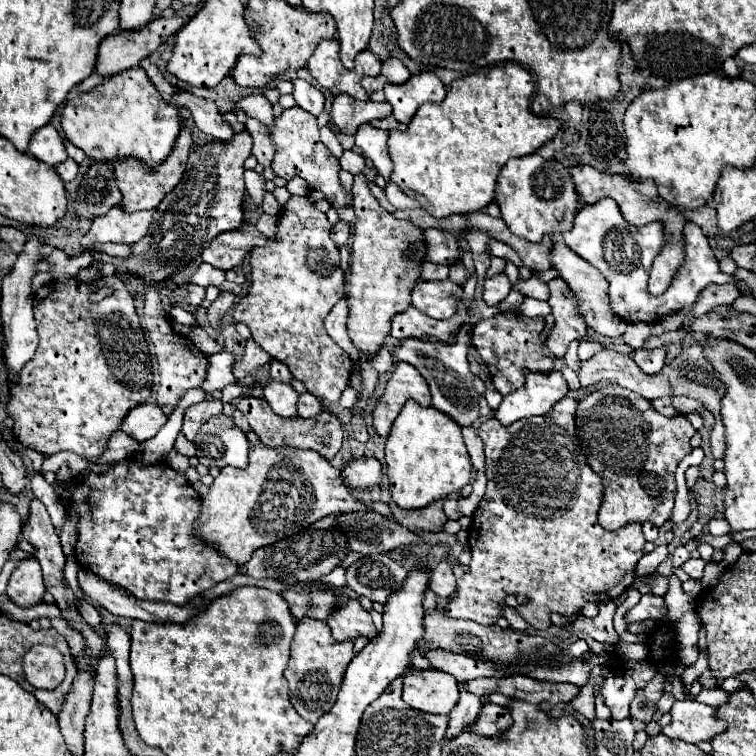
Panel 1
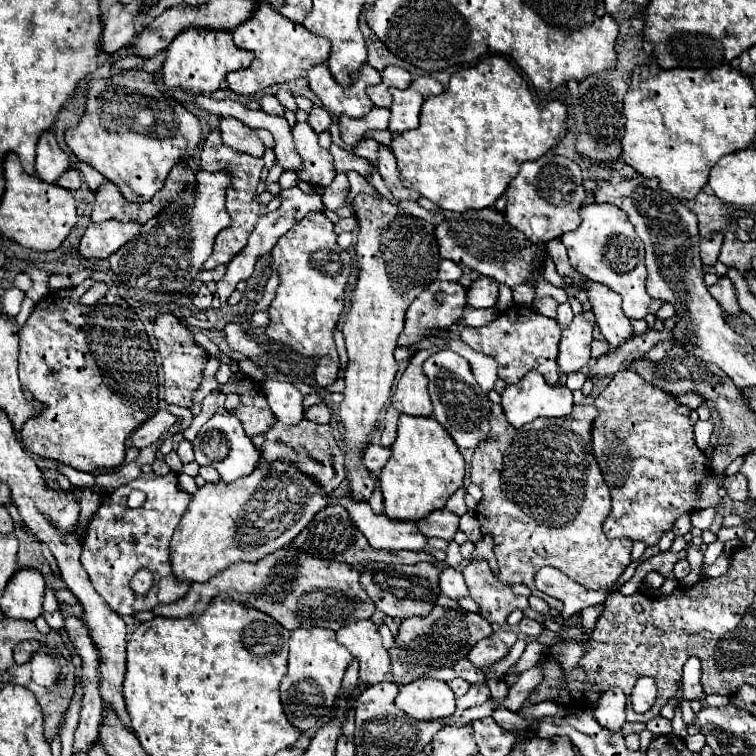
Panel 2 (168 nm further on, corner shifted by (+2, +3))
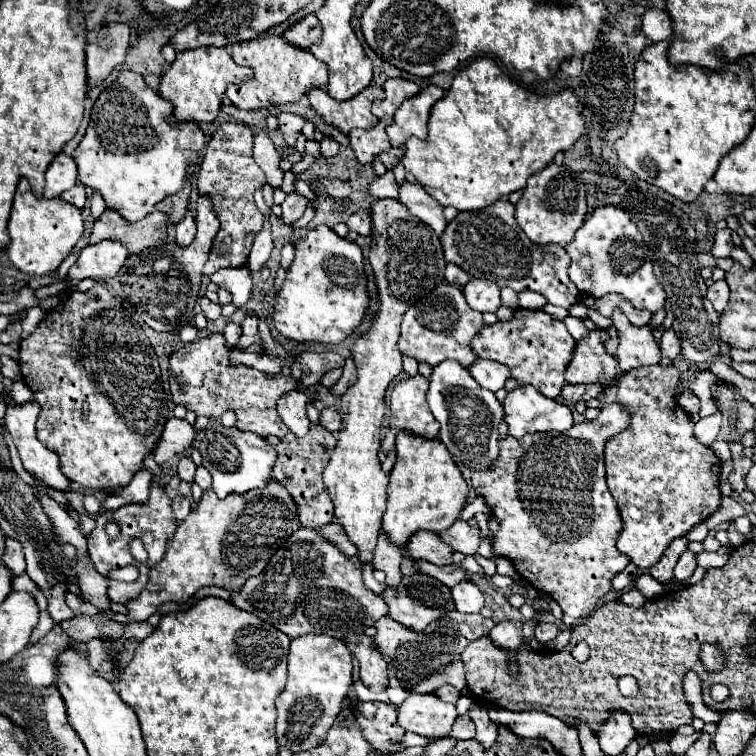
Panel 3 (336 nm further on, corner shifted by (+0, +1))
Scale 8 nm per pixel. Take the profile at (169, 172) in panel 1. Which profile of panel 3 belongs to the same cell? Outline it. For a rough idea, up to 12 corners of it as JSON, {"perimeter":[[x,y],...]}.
{"perimeter":[[115,210],[95,220],[91,244],[117,240],[129,254],[161,244],[189,246],[195,218],[167,226],[165,214],[139,222]]}

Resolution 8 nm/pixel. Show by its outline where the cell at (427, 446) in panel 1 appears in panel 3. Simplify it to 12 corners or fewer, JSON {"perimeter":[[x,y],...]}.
{"perimeter":[[397,434],[383,532],[443,532],[467,482],[437,440]]}

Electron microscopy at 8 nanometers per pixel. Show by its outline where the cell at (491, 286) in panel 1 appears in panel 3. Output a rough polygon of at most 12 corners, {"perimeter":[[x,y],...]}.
{"perimeter":[[471,280],[463,294],[477,312],[501,306],[495,282]]}

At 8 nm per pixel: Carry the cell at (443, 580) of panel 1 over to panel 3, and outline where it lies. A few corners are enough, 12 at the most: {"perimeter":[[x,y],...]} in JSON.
{"perimeter":[[461,582],[453,590],[459,612],[479,612],[483,592],[473,582]]}

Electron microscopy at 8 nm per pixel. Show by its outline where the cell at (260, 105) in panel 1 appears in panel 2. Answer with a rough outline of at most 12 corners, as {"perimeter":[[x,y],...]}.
{"perimeter":[[271,94],[259,100],[259,106],[267,114],[283,116],[283,106]]}

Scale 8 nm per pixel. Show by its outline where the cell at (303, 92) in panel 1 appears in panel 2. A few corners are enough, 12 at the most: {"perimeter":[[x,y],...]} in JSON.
{"perimeter":[[321,106],[309,112],[311,128],[323,132],[331,124],[331,114]]}

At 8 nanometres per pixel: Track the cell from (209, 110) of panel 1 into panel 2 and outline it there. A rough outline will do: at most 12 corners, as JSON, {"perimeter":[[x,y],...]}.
{"perimeter":[[219,118],[225,146],[263,156],[265,146],[237,118]]}

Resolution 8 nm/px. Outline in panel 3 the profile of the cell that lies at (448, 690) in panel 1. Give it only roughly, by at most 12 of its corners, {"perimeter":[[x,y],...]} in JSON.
{"perimeter":[[411,694],[399,726],[429,740],[445,738],[455,704]]}

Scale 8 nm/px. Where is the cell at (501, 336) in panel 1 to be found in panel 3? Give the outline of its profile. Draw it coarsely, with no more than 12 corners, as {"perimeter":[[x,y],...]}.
{"perimeter":[[517,308],[471,346],[557,398],[577,342],[561,320]]}

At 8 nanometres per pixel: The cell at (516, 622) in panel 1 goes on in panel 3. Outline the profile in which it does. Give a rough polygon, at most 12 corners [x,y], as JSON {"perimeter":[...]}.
{"perimeter":[[537,624],[535,638],[551,642],[561,630],[557,624]]}

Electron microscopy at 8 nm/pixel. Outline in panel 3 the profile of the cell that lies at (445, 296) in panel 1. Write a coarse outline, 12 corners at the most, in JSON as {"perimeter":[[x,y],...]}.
{"perimeter":[[441,284],[403,314],[399,352],[469,370],[485,322]]}

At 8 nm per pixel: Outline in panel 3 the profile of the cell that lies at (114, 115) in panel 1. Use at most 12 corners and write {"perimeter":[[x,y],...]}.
{"perimeter":[[123,70],[75,148],[127,222],[189,210],[197,124]]}

